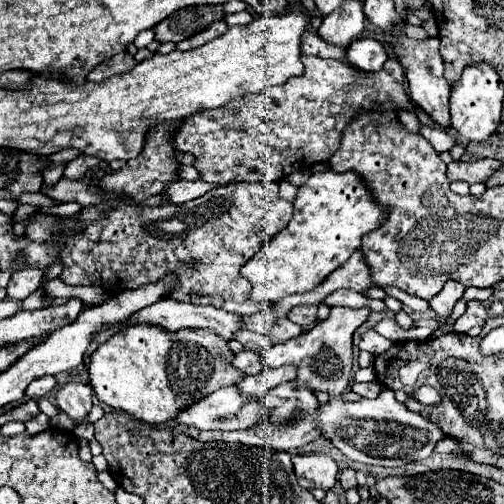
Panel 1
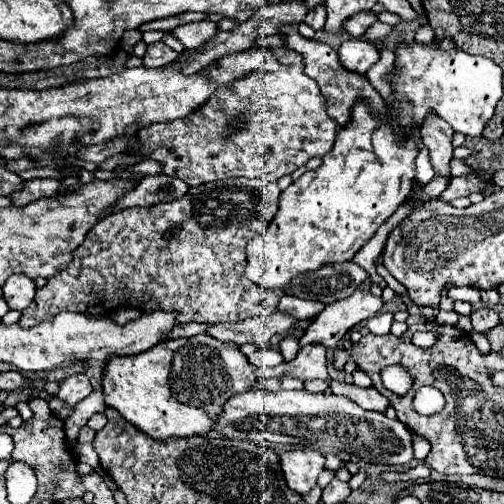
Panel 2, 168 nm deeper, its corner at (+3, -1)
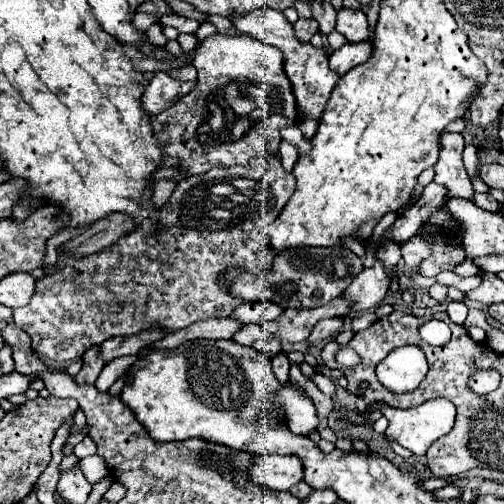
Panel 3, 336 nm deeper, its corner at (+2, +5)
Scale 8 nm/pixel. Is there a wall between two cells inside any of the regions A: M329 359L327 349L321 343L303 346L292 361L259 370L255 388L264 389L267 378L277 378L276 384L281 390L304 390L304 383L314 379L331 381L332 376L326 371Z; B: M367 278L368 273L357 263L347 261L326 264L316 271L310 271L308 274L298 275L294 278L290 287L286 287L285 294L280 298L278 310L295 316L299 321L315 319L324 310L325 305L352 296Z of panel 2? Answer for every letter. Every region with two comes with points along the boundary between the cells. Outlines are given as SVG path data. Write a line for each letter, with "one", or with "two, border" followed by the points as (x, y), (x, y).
A: two, border (277, 378), (282, 376), (297, 377), (304, 382)
B: two, border (285, 294), (293, 294), (306, 300), (318, 300), (324, 305)

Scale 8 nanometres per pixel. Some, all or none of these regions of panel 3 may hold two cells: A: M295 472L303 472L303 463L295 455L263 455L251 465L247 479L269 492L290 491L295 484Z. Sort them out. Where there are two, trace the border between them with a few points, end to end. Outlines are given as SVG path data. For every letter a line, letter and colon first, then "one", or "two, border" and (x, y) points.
A: one

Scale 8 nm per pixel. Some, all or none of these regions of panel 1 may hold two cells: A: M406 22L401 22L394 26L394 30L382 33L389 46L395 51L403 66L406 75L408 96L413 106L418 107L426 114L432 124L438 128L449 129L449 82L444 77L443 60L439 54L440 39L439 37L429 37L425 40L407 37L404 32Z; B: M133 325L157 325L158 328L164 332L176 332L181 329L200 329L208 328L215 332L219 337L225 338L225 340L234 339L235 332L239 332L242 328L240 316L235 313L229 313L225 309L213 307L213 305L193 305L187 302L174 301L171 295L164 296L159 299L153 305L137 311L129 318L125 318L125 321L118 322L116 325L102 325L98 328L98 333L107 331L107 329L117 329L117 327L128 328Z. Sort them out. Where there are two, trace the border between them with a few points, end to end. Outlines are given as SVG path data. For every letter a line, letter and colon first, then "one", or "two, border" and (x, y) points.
A: one
B: one

